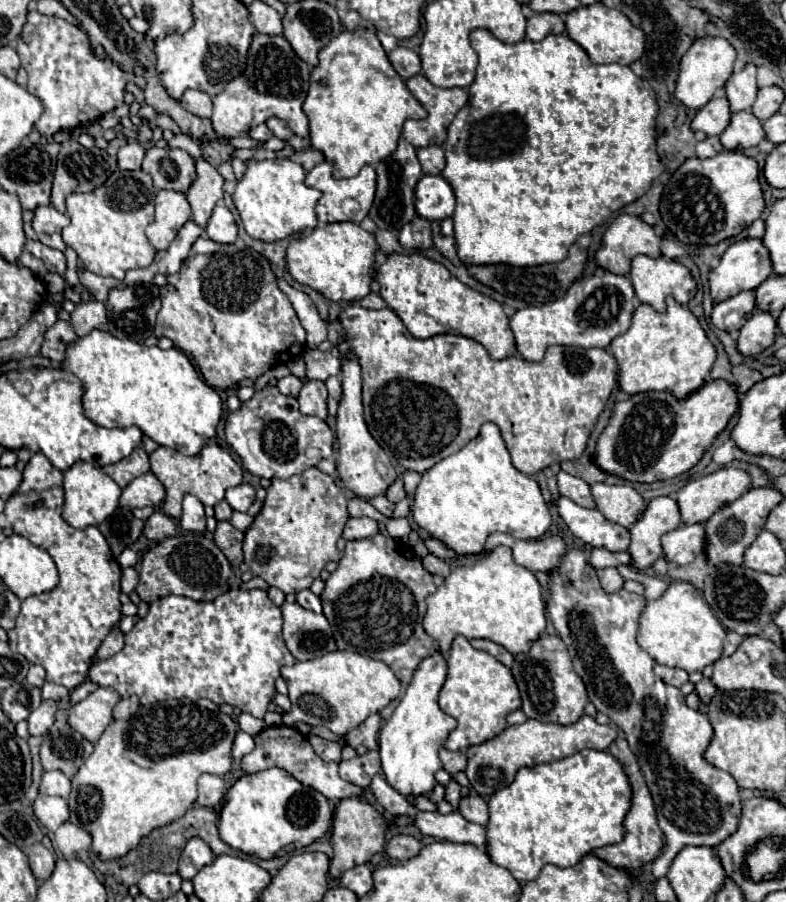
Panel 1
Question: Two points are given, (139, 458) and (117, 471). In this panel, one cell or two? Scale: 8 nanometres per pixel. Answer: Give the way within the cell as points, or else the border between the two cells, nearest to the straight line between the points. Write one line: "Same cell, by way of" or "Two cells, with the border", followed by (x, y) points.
Same cell, by way of (130, 468)

